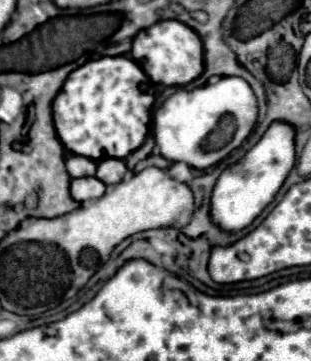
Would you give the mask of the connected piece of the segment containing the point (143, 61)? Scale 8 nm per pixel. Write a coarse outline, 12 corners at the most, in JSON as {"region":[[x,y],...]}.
{"region":[[179,20],[141,30],[131,54],[151,82],[185,86],[203,42]]}

